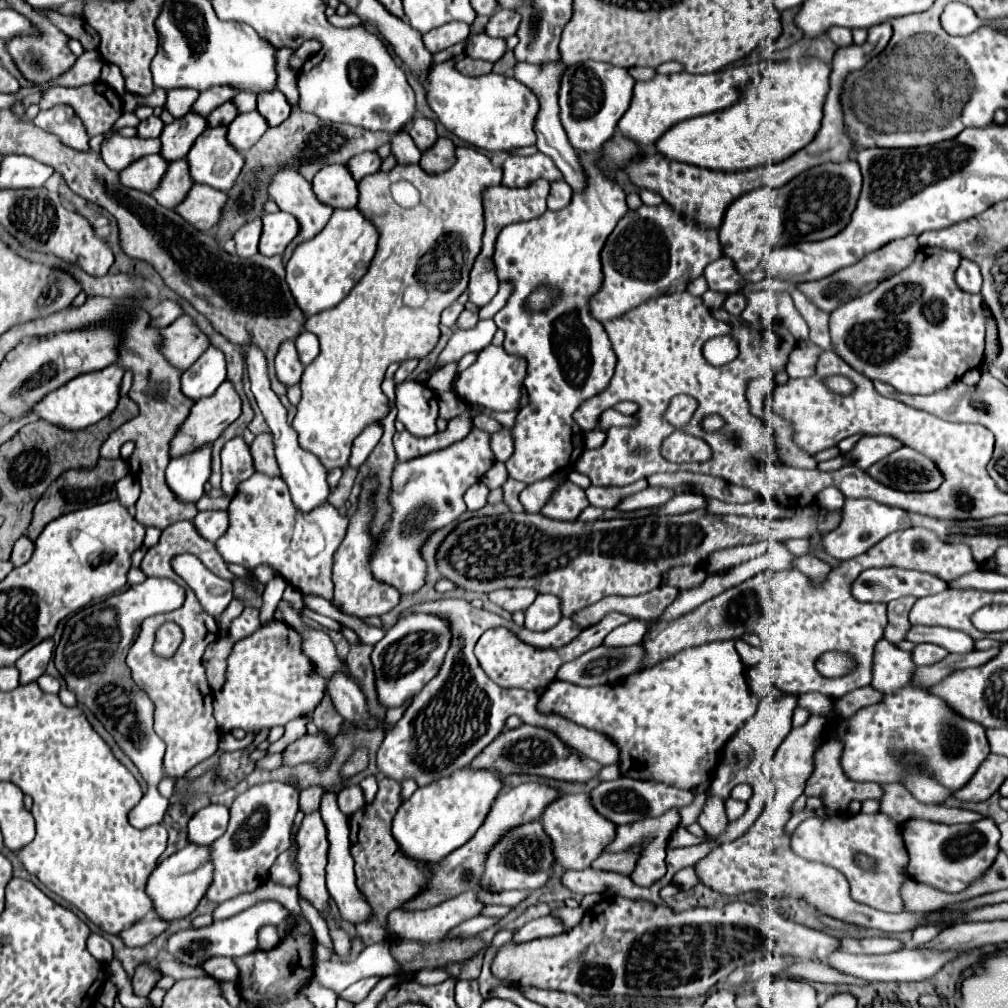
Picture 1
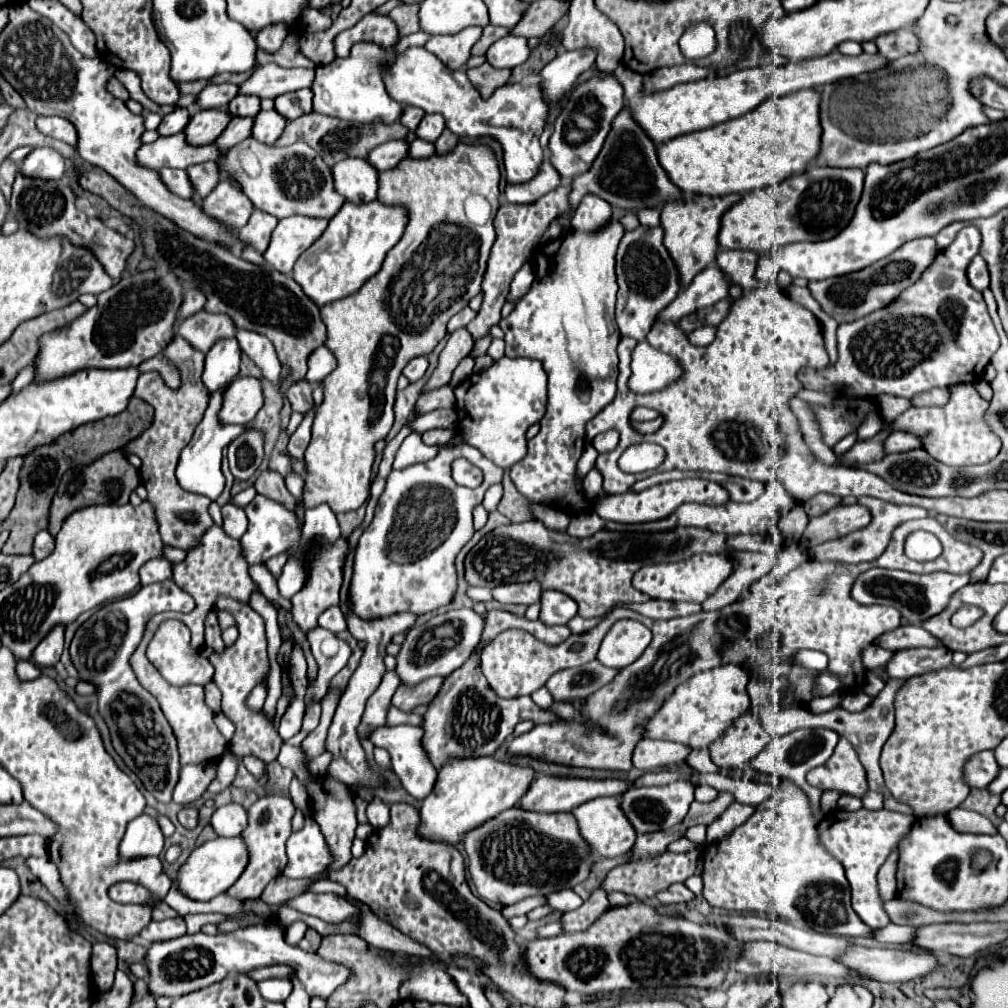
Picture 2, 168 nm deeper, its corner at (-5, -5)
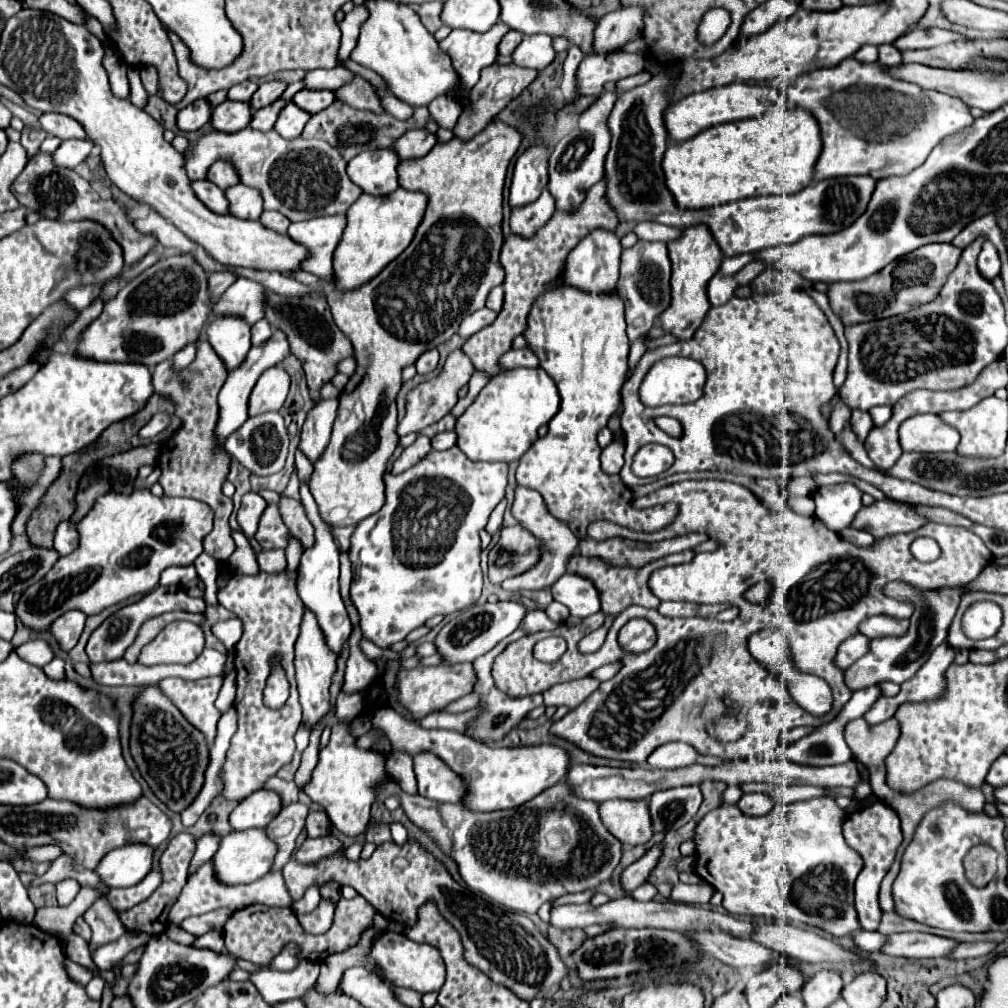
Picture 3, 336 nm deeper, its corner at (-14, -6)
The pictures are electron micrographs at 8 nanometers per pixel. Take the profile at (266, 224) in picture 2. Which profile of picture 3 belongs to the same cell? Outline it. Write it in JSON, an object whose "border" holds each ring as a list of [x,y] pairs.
{"border":[[[264,211],[264,215],[260,217],[260,223],[272,231],[278,231],[278,233],[286,233],[286,229],[290,225],[290,221],[278,211]]]}

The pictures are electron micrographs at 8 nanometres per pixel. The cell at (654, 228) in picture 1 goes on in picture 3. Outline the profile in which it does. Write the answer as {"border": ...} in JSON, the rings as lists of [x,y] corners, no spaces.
{"border":[[[638,241],[634,247],[622,251],[618,295],[626,305],[628,337],[630,341],[636,341],[654,325],[658,315],[670,305],[670,259],[666,251],[666,243]]]}

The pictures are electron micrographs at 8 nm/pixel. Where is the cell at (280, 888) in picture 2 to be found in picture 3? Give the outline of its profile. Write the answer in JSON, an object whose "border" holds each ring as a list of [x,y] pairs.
{"border":[[[412,839],[402,847],[396,843],[382,843],[366,861],[348,861],[342,855],[334,855],[334,859],[324,859],[314,867],[300,867],[300,863],[292,859],[286,863],[282,873],[294,901],[298,901],[310,885],[324,885],[326,881],[334,879],[340,885],[354,887],[382,917],[404,925],[414,925],[418,919],[418,909],[428,899],[436,899],[444,919],[450,921],[462,935],[466,961],[484,971],[494,983],[508,987],[524,1001],[532,1001],[536,997],[546,999],[550,989],[560,985],[560,981],[568,975],[556,947],[540,933],[534,921],[522,913],[496,911],[492,903],[458,885],[448,875],[444,865]]]}

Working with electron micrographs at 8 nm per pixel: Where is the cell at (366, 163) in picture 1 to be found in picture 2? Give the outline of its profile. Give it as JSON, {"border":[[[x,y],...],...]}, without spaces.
{"border":[[[393,140],[393,142],[385,142],[381,146],[377,146],[369,156],[367,156],[367,162],[377,170],[377,172],[383,172],[383,170],[389,170],[389,168],[395,168],[407,154],[407,142],[405,140]]]}

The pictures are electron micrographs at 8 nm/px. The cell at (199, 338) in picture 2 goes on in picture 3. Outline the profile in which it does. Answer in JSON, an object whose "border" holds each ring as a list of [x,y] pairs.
{"border":[[[240,277],[228,291],[214,303],[214,315],[240,315],[250,325],[260,321],[266,311],[266,289],[246,277]]]}

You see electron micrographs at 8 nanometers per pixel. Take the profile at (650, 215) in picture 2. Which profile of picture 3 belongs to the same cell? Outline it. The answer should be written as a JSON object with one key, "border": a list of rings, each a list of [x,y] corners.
{"border":[[[642,221],[634,227],[634,233],[638,235],[638,239],[642,241],[664,241],[664,243],[670,243],[670,241],[676,241],[682,237],[682,231],[680,229],[672,229],[672,227],[666,227],[666,225],[660,225],[660,223],[650,223],[650,221]]]}

